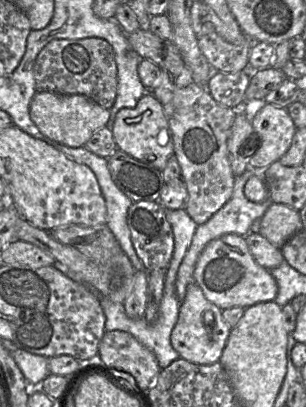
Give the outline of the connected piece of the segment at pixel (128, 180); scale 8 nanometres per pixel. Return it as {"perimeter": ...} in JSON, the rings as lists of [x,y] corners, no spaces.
{"perimeter":[[[120,149],[107,160],[112,180],[133,202],[159,202],[165,184],[162,171]]]}

